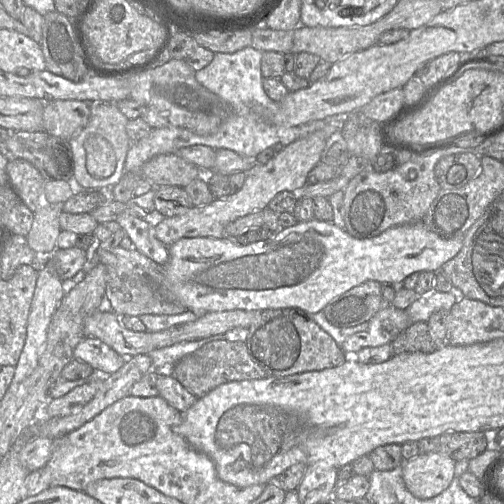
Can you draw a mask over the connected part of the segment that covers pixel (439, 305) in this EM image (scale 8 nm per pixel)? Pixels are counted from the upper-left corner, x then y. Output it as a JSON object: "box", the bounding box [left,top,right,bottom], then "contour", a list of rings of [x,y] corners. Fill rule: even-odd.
{"box":[407,285,460,323],"contour":[[[452,285],[449,292],[439,292],[434,289],[417,296],[416,300],[407,308],[411,323],[425,321],[438,310],[450,311],[452,306],[460,300],[458,290]]]}

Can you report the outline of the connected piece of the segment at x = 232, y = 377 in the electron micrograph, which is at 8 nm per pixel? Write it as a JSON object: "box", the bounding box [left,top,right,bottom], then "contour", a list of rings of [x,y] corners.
{"box":[171,341,268,398],"contour":[[[212,341],[184,356],[172,368],[171,374],[197,398],[221,384],[252,379],[264,379],[268,373],[251,358],[245,342]]]}

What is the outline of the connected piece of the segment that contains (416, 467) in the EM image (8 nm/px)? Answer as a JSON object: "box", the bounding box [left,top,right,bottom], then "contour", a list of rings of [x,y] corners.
{"box":[402,452,454,499],"contour":[[[426,452],[402,465],[403,480],[408,491],[418,499],[430,499],[446,490],[454,478],[452,458]]]}

